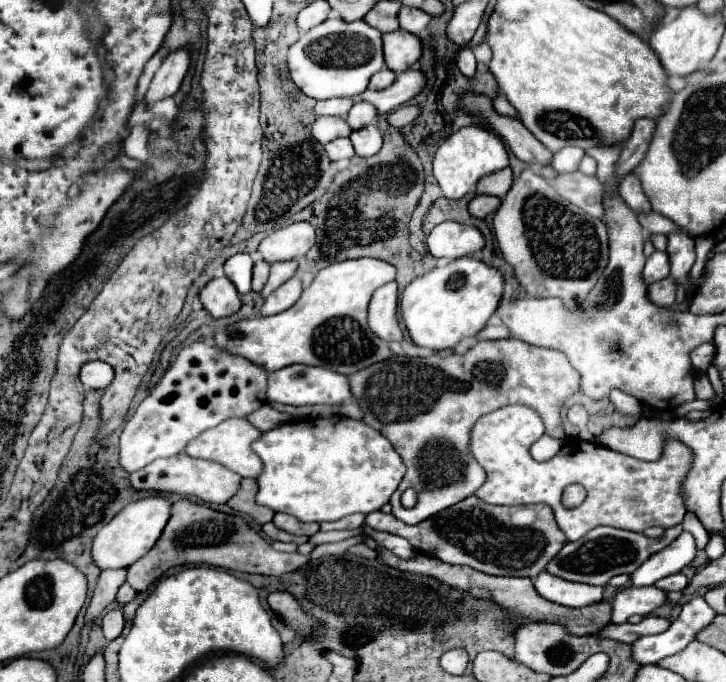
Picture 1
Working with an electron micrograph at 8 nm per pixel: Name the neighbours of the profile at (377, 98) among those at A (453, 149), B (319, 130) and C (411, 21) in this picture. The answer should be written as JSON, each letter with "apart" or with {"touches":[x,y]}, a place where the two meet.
{"A":"apart","B":"apart","C":"apart"}

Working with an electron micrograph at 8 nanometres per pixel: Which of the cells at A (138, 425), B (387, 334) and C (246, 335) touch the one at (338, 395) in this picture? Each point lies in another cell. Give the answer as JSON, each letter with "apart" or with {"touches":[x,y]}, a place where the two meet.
{"A":{"touches":[267,387]},"B":"apart","C":{"touches":[310,365]}}

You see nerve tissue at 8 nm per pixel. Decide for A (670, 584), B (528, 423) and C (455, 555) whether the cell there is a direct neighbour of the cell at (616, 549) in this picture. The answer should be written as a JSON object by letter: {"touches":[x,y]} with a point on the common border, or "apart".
{"A":"apart","B":{"touches":[605,526]},"C":{"touches":[554,556]}}

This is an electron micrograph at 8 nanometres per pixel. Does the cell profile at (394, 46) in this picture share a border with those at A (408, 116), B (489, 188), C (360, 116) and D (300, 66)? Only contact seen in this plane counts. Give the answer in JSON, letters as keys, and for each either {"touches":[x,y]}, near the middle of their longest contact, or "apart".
{"A":"apart","B":"apart","C":"apart","D":{"touches":[383,51]}}

